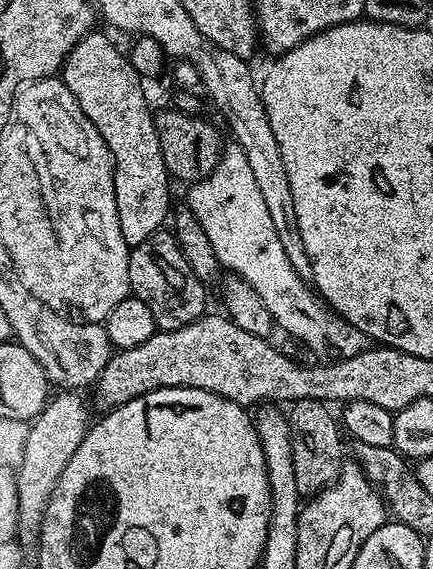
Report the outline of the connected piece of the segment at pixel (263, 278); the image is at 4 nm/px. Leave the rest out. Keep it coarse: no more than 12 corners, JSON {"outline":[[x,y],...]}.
{"outline":[[236,143],[188,189],[219,265],[317,359],[370,338],[326,308],[279,243]]}

